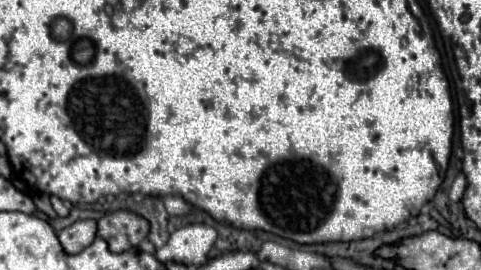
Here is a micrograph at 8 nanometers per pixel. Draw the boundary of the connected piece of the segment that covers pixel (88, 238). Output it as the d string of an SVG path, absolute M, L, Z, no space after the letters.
M77 220L73 226L61 230L59 240L69 254L79 254L97 238L97 222L95 220Z

